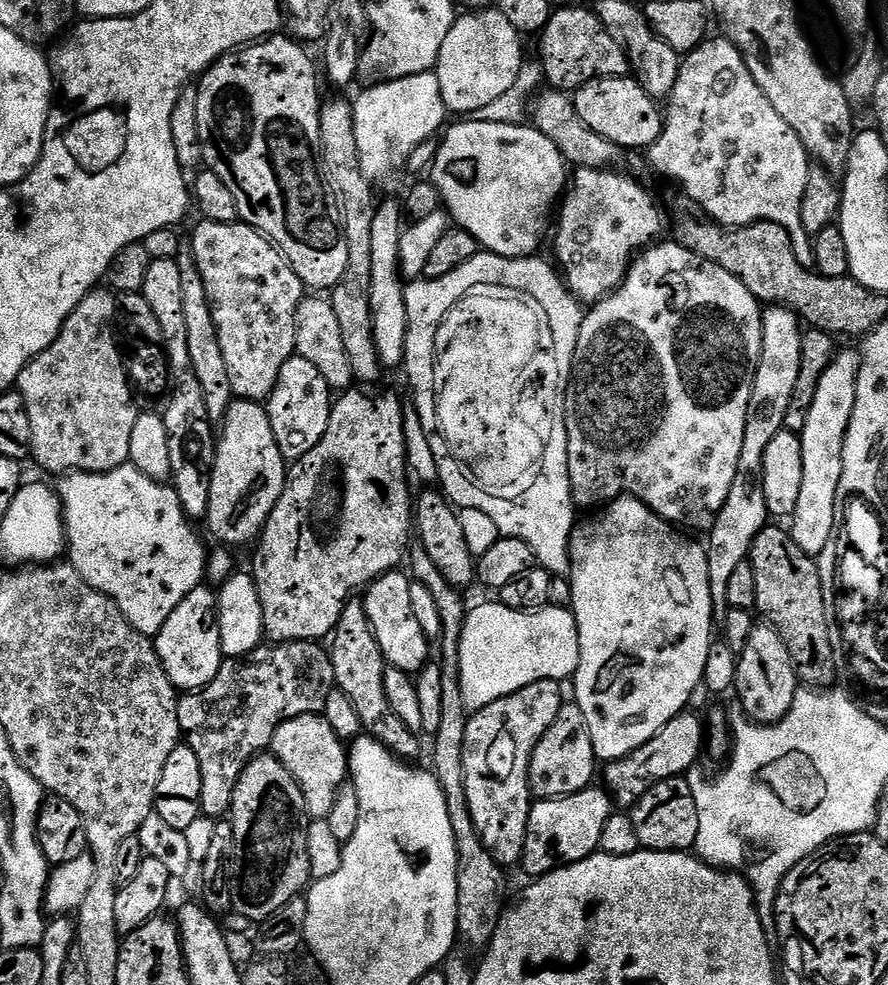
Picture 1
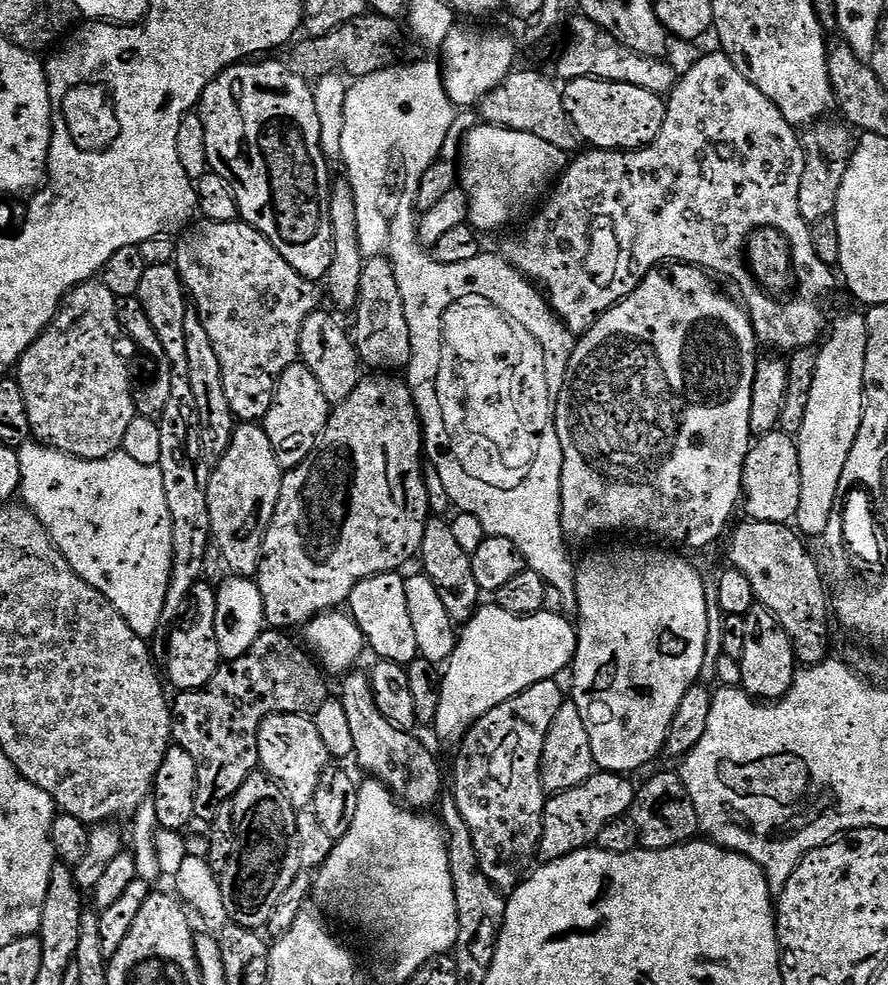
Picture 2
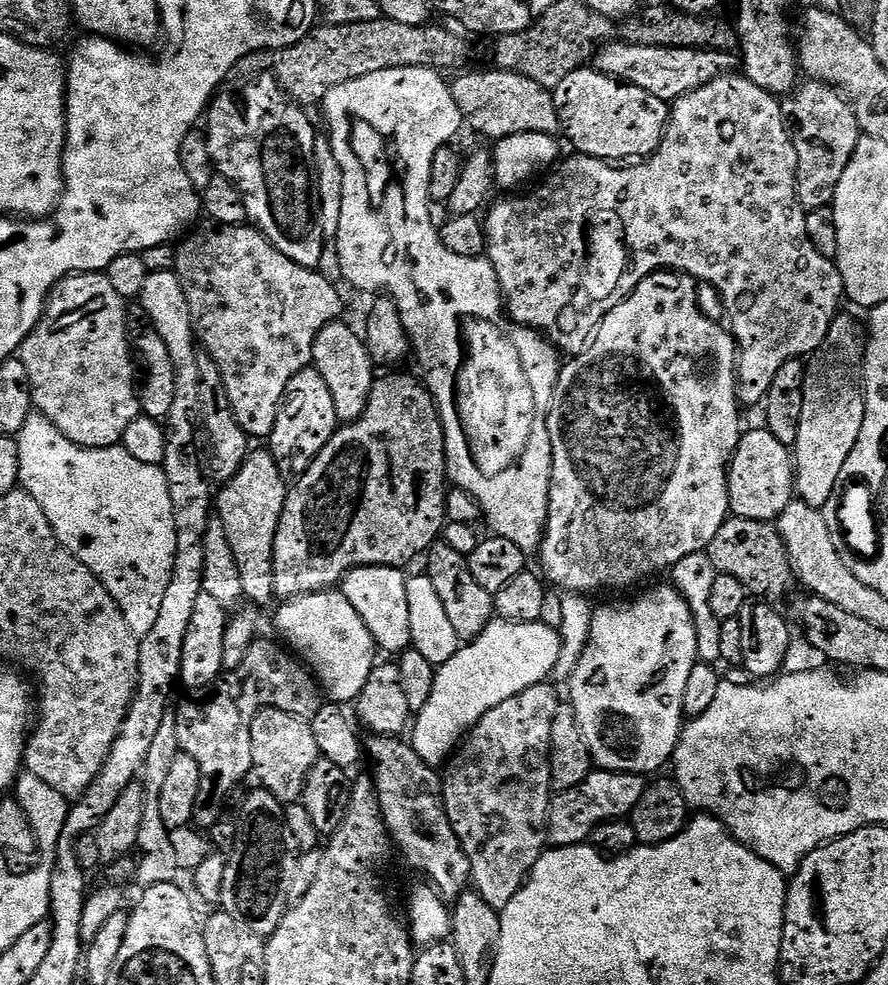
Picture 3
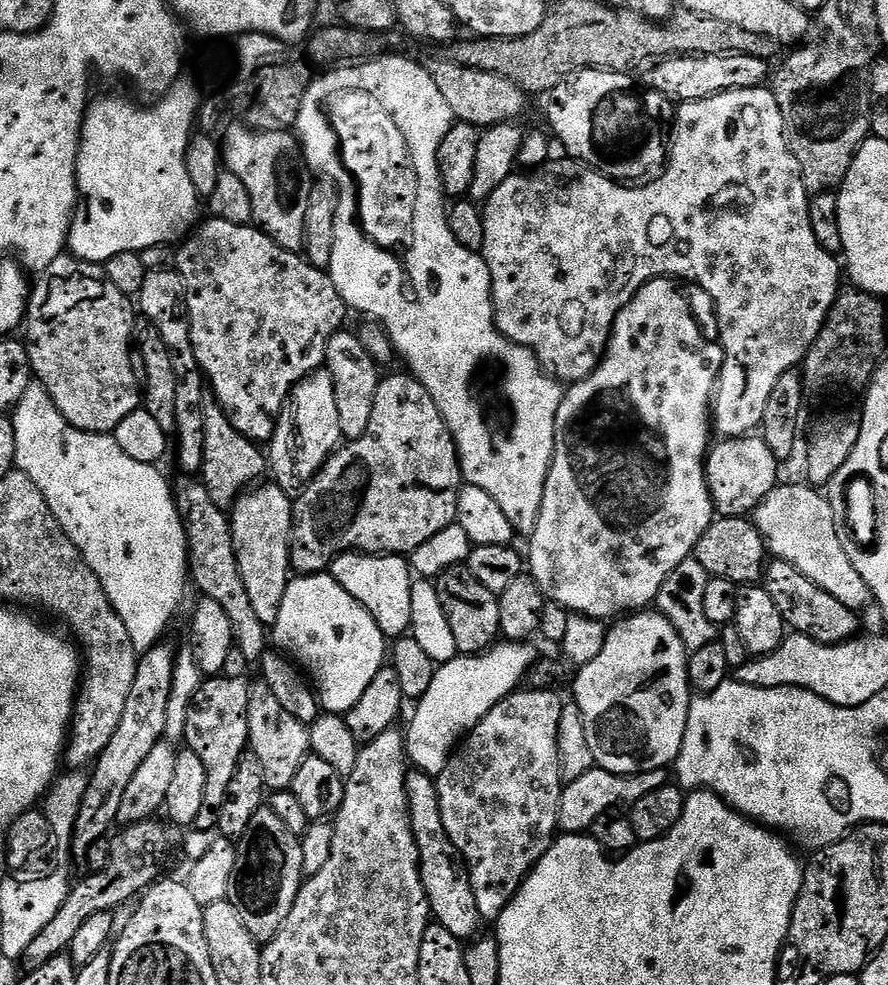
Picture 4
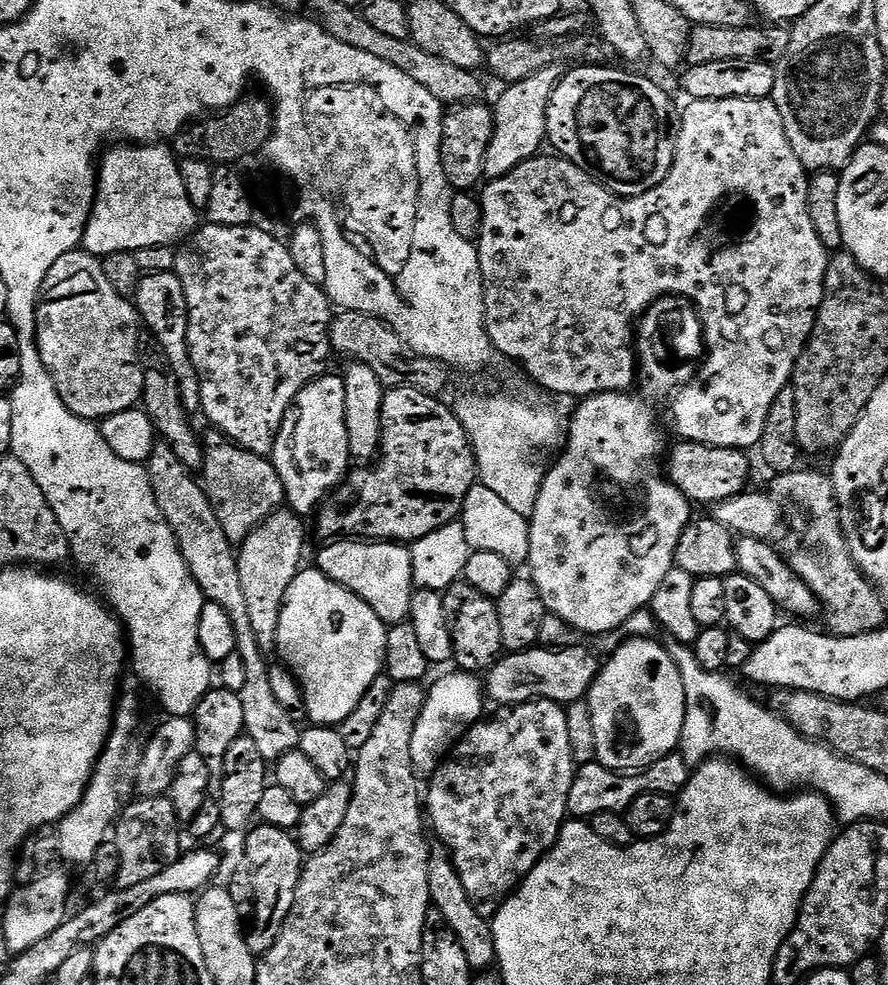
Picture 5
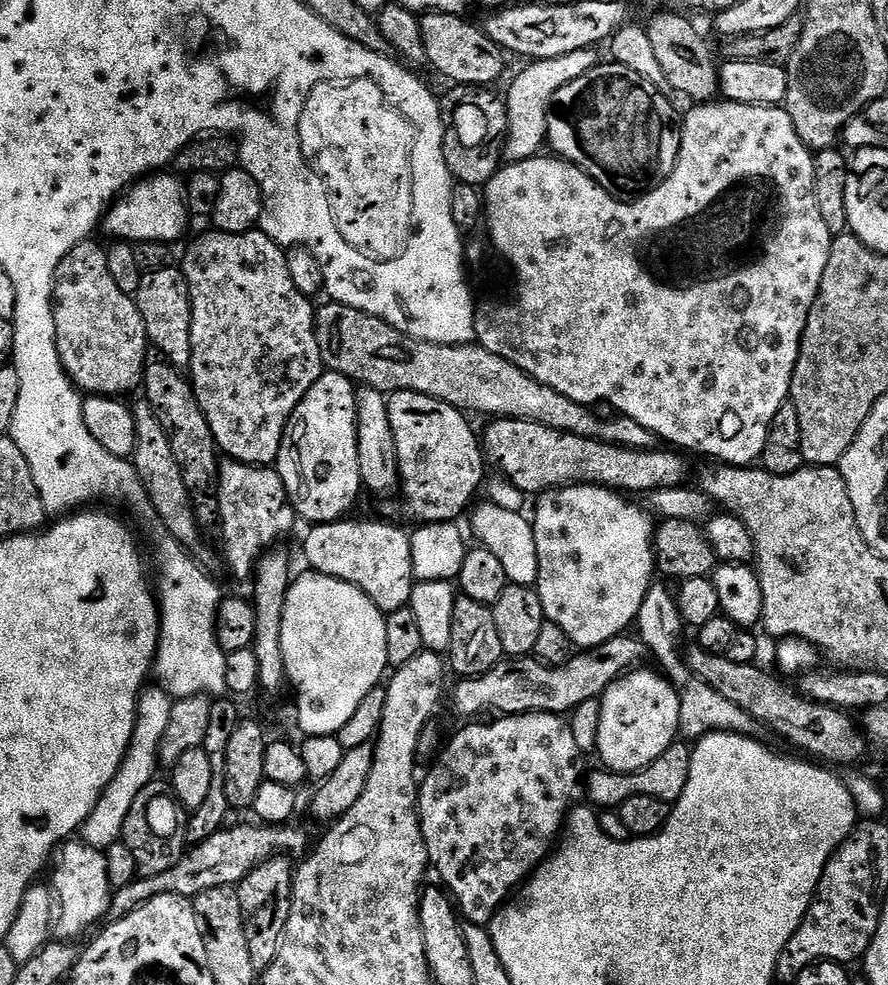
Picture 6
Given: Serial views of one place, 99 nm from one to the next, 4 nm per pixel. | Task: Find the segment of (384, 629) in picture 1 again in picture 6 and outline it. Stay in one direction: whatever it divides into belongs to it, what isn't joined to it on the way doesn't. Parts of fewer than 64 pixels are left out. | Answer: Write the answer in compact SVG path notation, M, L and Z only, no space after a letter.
M345 518L335 524L318 524L309 527L307 530L308 537L304 540L304 556L308 559L307 567L313 572L321 572L324 576L329 576L335 580L341 580L347 584L353 584L358 590L365 592L369 598L379 606L381 612L387 614L398 610L399 608L409 607L412 603L412 589L414 587L414 577L412 575L412 537L406 531L403 532L396 524L383 524L380 520L352 520L353 518Z

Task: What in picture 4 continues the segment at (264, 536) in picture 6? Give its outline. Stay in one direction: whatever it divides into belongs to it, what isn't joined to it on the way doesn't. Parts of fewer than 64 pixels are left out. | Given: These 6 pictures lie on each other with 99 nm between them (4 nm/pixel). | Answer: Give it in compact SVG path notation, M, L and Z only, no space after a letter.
M215 402L207 405L204 429L206 430L204 461L199 475L202 477L204 489L210 494L210 502L214 502L214 506L228 510L261 479L259 476L263 472L265 475L266 456L256 449L259 447L253 441L246 439L238 430L234 430L232 423L225 418L223 408Z

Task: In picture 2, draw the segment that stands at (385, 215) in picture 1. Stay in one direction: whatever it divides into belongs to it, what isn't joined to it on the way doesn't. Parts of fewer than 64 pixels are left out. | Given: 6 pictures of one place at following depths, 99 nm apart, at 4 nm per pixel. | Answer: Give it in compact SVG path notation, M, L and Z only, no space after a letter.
M383 255L371 256L365 261L359 302L354 309L355 316L356 330L353 329L352 337L361 363L370 370L376 364L398 364L405 369L412 359L409 323L406 322L402 292L392 262Z

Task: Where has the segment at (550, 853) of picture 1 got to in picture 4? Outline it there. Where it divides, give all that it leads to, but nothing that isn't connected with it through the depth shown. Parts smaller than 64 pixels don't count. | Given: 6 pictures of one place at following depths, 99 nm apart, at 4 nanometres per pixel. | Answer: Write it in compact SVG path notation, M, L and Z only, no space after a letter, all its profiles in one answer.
M593 766L582 778L574 778L563 785L560 793L560 809L556 819L559 831L564 834L584 834L600 816L609 815L619 804L630 806L638 798L650 794L650 790L658 790L669 783L667 771L639 772L637 776L619 776L608 772L605 768Z

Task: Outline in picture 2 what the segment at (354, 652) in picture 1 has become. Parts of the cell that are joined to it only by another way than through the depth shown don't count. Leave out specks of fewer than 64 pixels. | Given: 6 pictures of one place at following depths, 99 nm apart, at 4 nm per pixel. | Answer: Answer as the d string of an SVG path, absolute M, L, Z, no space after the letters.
M353 670L343 677L338 699L346 710L350 735L354 738L354 760L366 773L375 774L398 797L400 804L416 810L426 810L437 803L442 795L440 789L440 764L436 756L416 737L402 730L382 715L374 702L372 677L367 671Z

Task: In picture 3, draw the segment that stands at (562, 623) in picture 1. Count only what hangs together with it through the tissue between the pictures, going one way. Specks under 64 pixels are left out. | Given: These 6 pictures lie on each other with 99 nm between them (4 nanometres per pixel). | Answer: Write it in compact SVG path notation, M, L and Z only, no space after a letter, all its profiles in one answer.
M493 619L492 623L486 626L486 630L478 634L478 638L467 641L460 647L454 654L454 658L450 658L450 662L437 667L430 702L426 702L426 706L422 706L422 710L414 716L416 753L434 769L447 765L464 737L487 712L494 710L494 706L506 702L506 698L514 698L514 694L522 694L522 690L530 686L545 683L552 676L554 666L558 662L559 650L560 633L548 624L539 622L519 624L513 620Z

